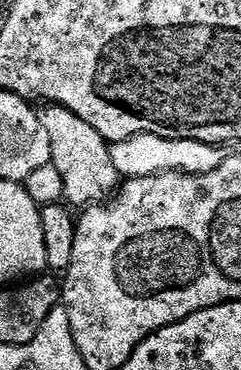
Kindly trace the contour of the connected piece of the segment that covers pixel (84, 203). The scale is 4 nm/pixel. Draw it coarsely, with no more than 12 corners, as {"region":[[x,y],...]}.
{"region":[[69,109],[40,113],[69,206],[117,192],[109,142]]}

